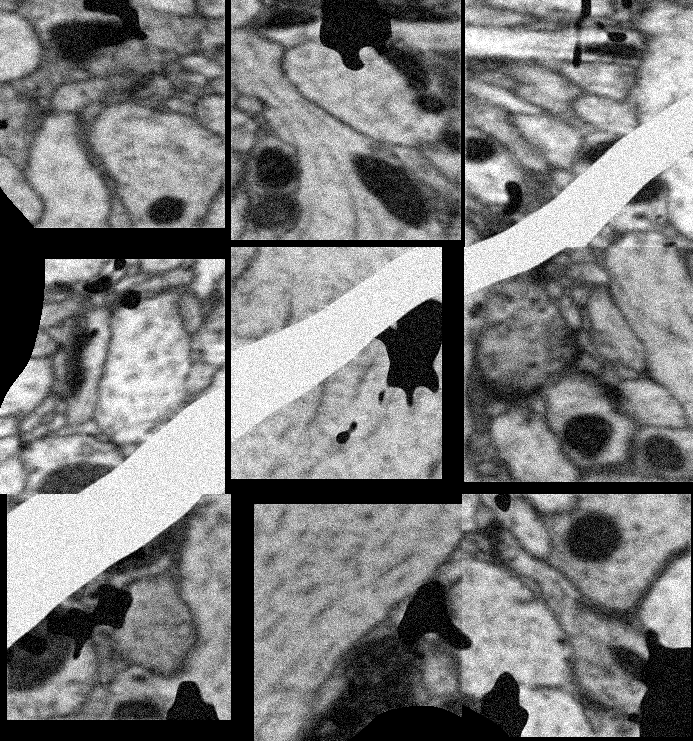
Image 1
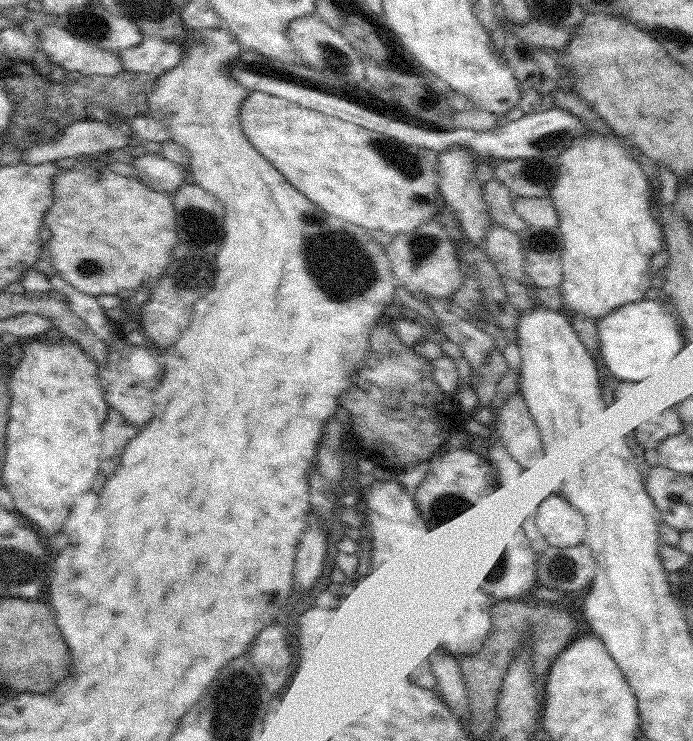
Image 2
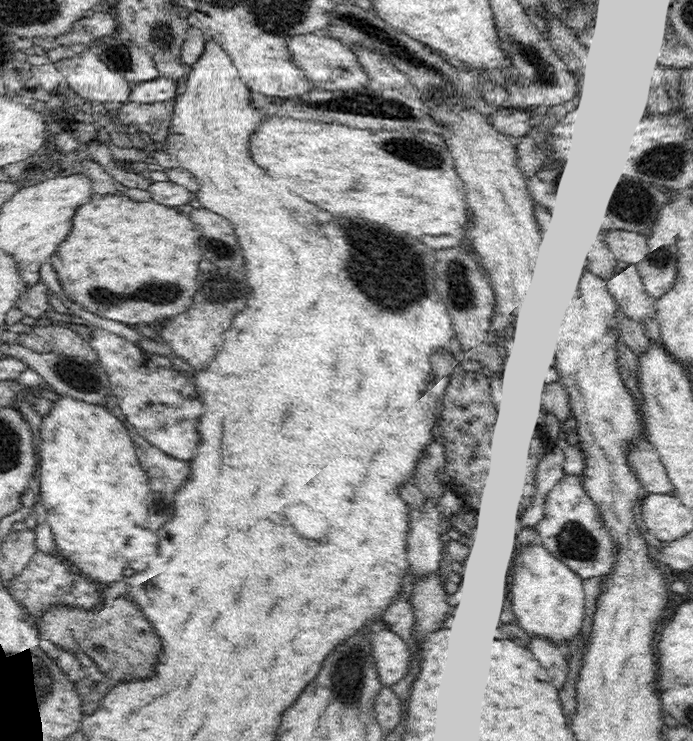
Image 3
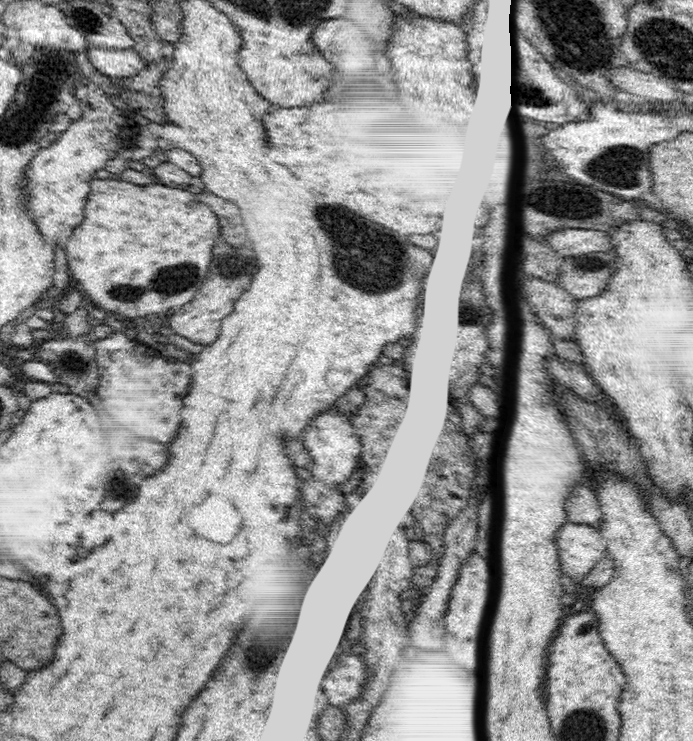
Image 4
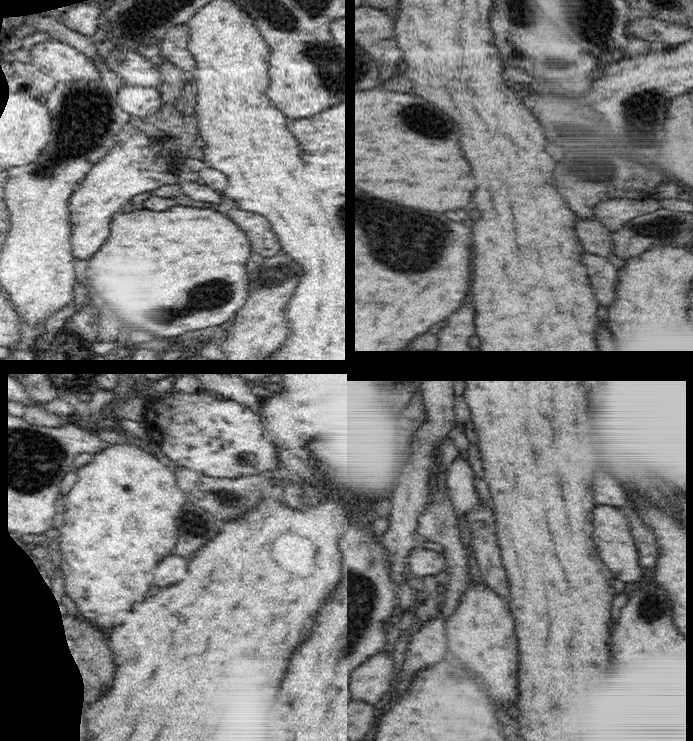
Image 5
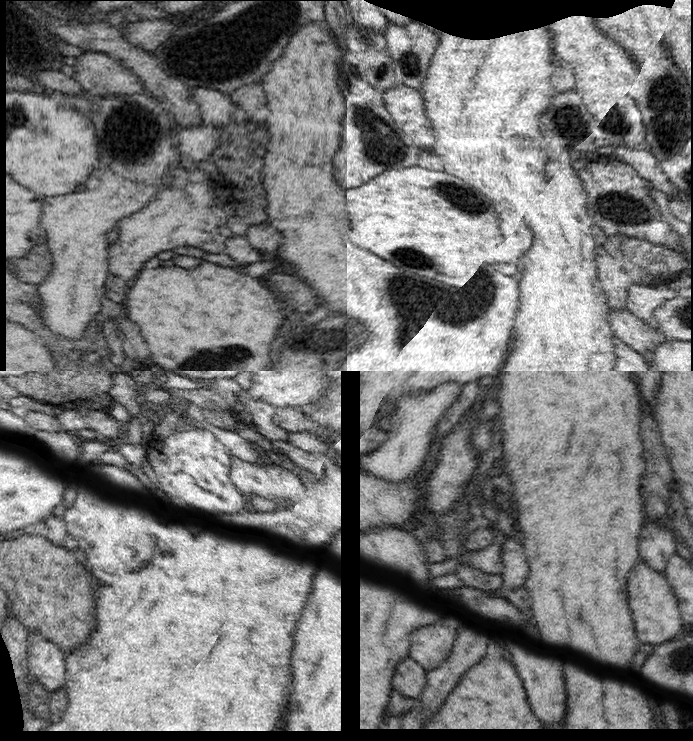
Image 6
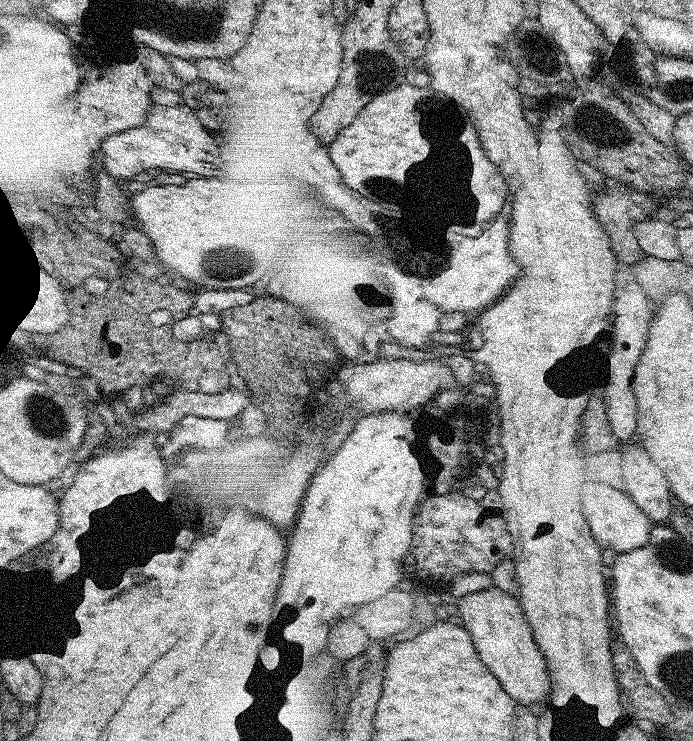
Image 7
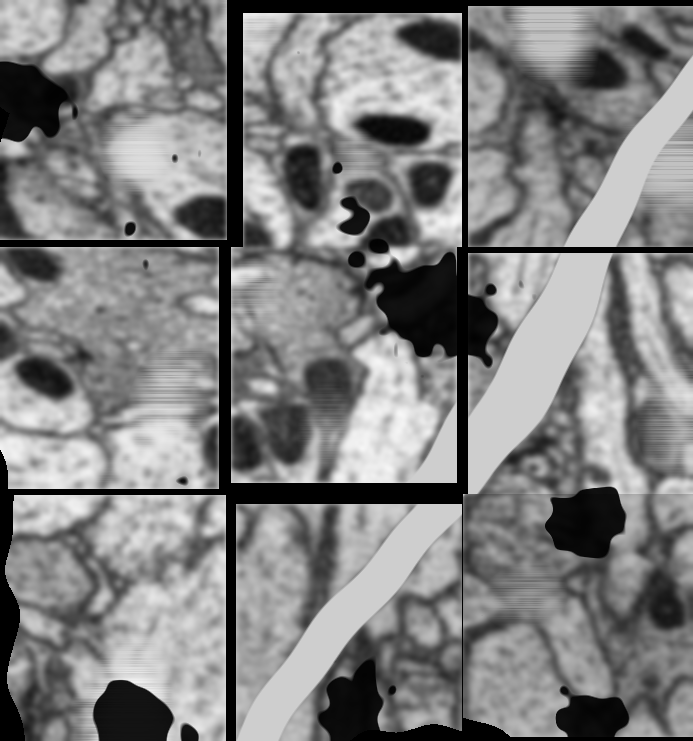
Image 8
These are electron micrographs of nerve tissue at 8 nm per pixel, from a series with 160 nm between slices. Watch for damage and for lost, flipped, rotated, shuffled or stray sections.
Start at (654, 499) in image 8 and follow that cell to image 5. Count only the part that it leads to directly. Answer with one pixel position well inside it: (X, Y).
(617, 547)

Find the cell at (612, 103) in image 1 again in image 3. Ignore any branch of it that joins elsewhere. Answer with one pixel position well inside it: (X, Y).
(629, 247)

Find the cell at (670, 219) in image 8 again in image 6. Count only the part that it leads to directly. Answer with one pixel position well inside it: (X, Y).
(627, 327)

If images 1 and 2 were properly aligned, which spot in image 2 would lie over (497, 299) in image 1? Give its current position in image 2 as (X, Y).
(379, 343)

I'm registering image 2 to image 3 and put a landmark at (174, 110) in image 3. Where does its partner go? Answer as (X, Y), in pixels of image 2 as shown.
(163, 77)

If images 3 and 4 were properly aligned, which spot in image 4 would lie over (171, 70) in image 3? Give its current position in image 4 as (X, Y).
(153, 43)

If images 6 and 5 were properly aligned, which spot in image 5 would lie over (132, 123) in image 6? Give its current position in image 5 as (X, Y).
(80, 95)

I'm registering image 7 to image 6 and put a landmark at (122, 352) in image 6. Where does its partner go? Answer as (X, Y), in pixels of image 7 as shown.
(128, 274)

